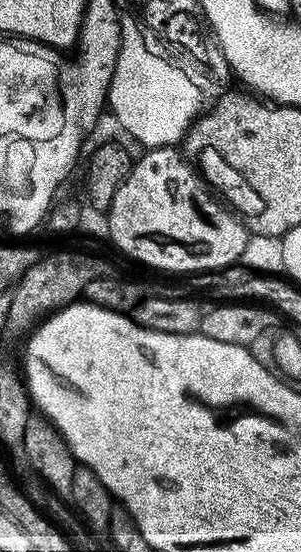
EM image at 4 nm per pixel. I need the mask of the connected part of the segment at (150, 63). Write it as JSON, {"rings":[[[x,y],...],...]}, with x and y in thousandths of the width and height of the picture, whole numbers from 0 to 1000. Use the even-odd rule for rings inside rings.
{"rings":[[[405,65],[385,127],[365,150],[359,196],[379,201],[395,228],[485,272],[588,263],[678,201],[658,190],[658,167],[645,167],[631,152],[605,152],[605,138],[565,130],[538,109],[485,101],[472,80],[458,80],[458,65]]]}

